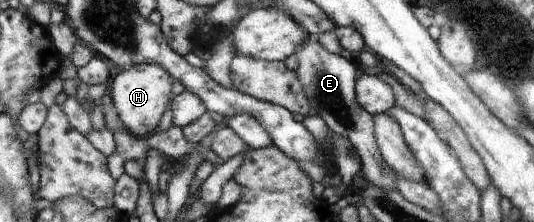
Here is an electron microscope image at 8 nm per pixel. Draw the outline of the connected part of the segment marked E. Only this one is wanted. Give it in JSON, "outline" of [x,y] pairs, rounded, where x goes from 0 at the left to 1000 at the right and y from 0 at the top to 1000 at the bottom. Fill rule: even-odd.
{"outline":[[[582,158],[575,167],[575,189],[552,248],[558,275],[558,302],[552,311],[554,342],[560,342],[562,378],[567,378],[586,509],[610,550],[610,568],[624,604],[648,613],[655,631],[674,703],[678,788],[689,815],[700,820],[715,847],[742,856],[742,793],[715,712],[704,622],[700,622],[699,523],[674,477],[667,441],[667,293],[663,279],[648,243],[622,243],[622,234],[607,225],[599,207],[596,171]]]}

